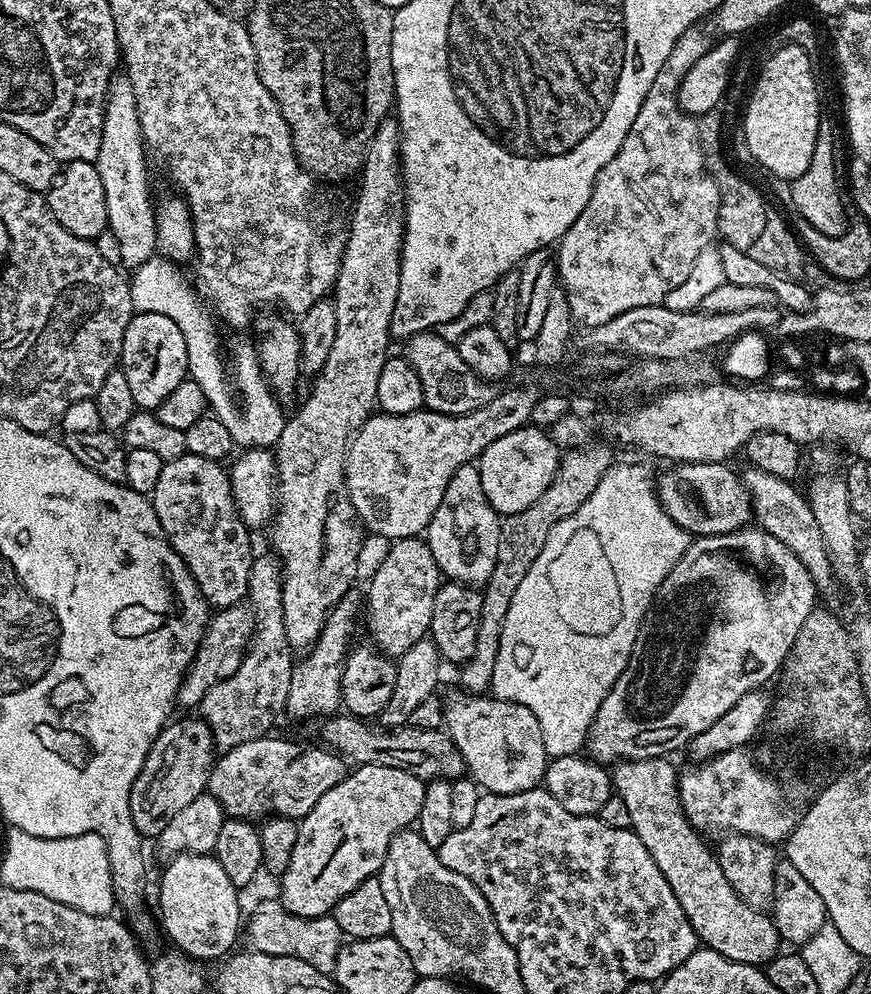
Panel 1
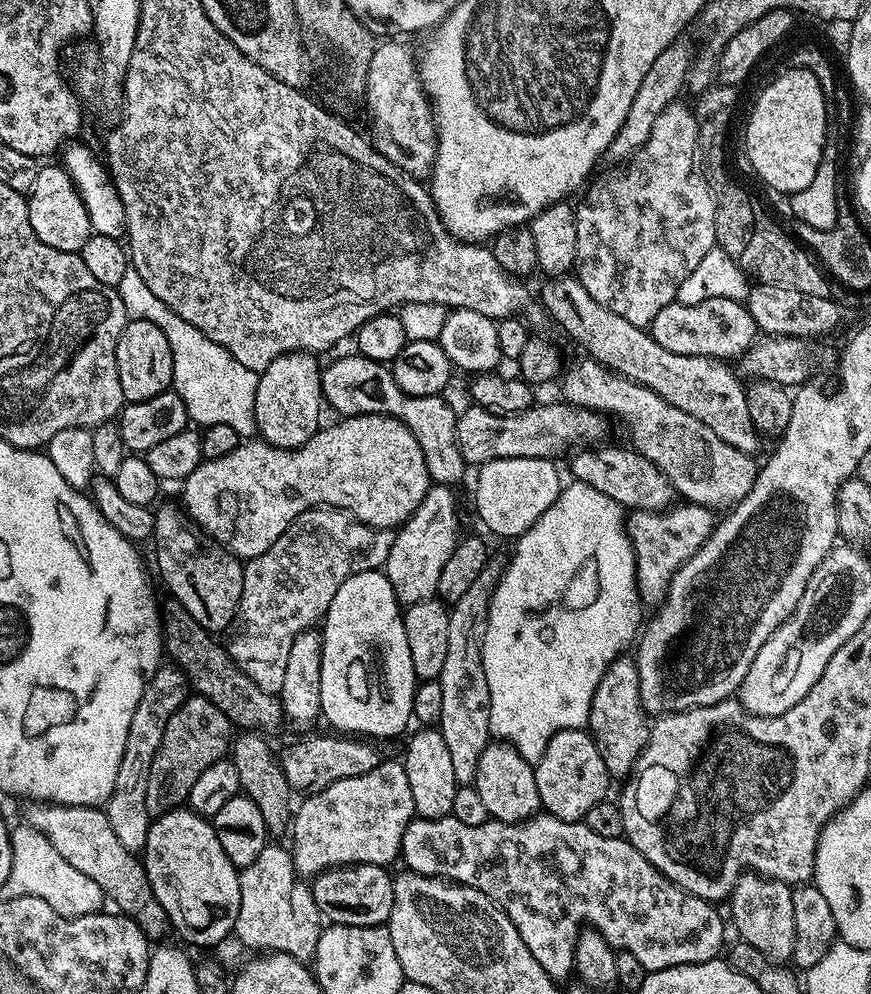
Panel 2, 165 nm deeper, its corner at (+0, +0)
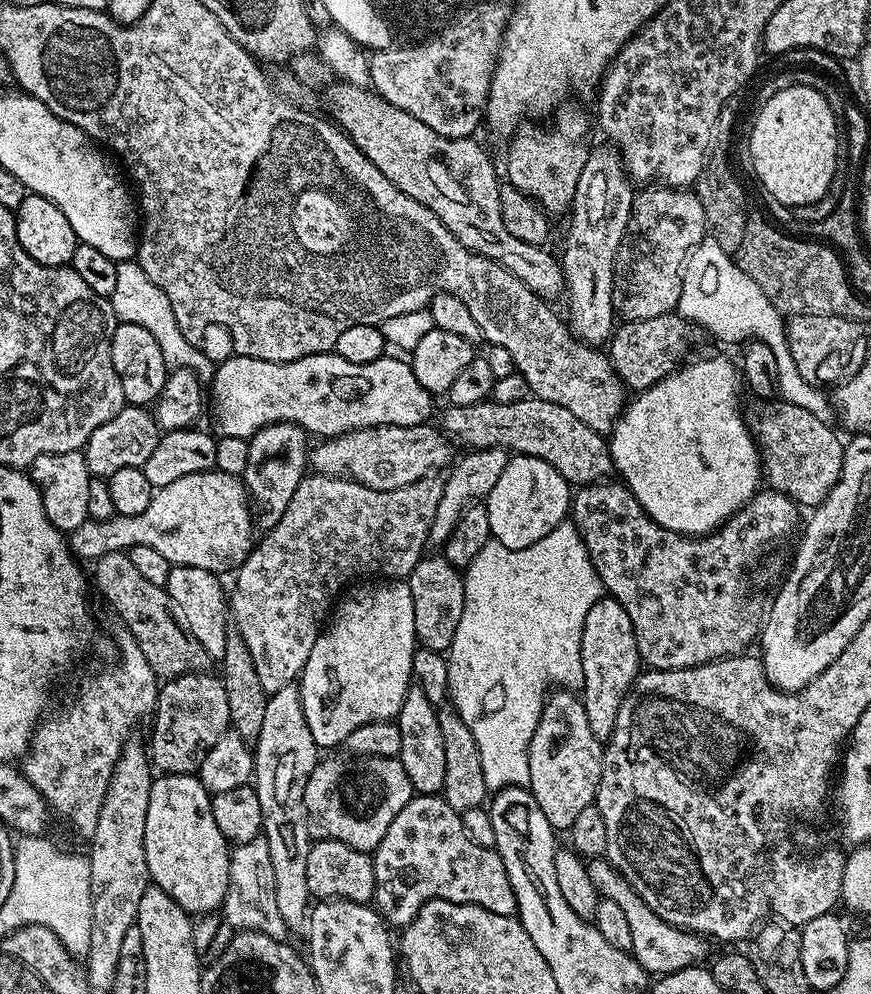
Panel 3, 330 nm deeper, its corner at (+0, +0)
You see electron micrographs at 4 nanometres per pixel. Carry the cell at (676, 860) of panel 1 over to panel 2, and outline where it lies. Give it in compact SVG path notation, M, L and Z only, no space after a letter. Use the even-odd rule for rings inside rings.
M625 654L609 666L606 674L602 674L598 690L594 690L594 698L590 702L586 725L592 741L598 746L598 754L602 754L602 762L606 762L609 777L627 777L633 771L636 759L648 745L650 728L647 723L644 725L644 720L646 713L640 705L636 662L631 655Z

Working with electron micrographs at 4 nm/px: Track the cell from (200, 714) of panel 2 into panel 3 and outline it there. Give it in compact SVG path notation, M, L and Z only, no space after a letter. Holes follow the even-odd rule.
M207 671L191 672L175 676L172 680L165 680L159 685L156 693L156 711L151 717L152 744L150 742L151 766L157 773L169 776L170 774L186 774L187 776L199 773L202 758L210 754L210 746L222 738L222 734L229 731L230 702L226 702L226 690L219 675L208 676Z

